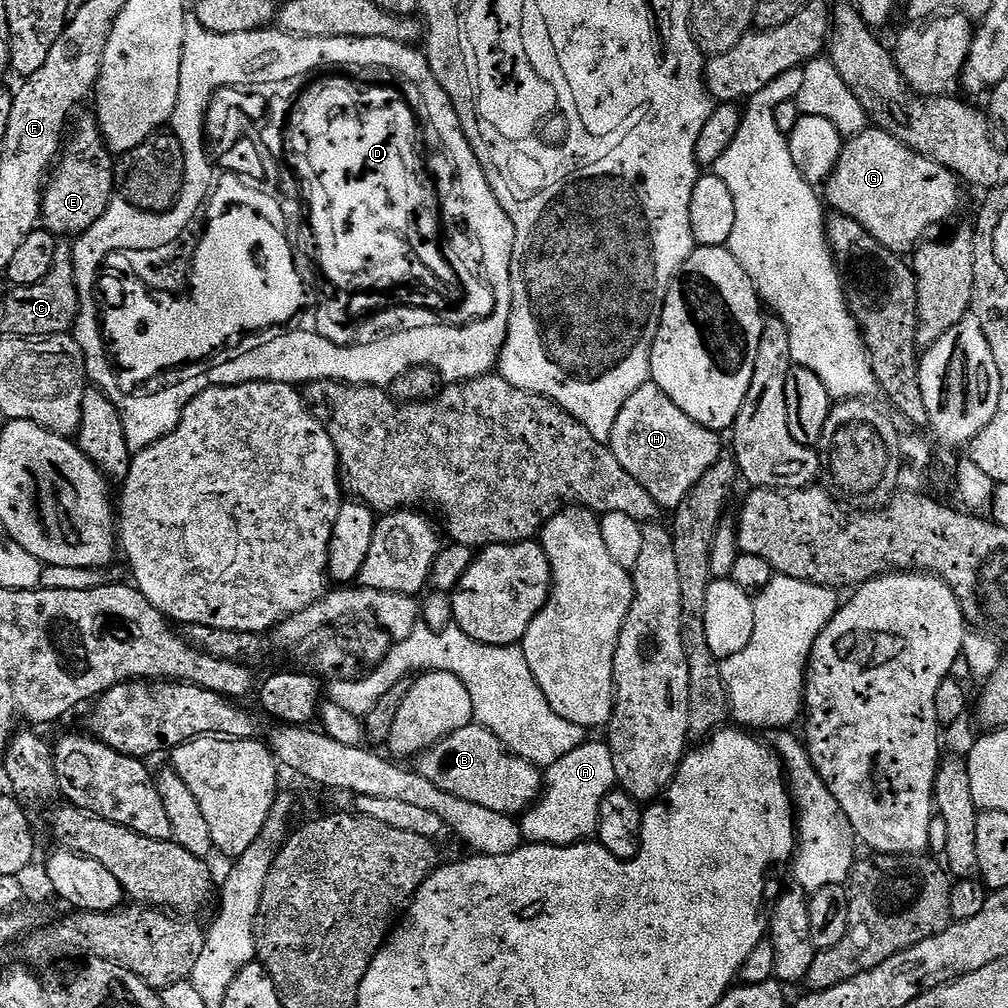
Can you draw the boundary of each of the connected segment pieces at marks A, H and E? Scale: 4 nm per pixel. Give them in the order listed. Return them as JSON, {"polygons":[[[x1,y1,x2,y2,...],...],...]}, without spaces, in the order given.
{"polygons":[[[607,743,580,744,560,756,542,776,542,791,535,804,519,817,520,833,530,844,570,846,595,837,602,798,617,787,614,760]],[[646,383,622,406,618,420,614,422,614,430,610,447,614,458,654,498,657,509,675,510,690,494,694,482,710,470,716,461,721,459,721,437,694,422,654,383]],[[80,136,69,148,67,145,54,171,47,177,40,198,40,219,43,231,51,232,57,238,79,237,90,226,94,226,113,199,114,164,111,159,107,160,107,155,100,156,101,145,93,136]]]}

